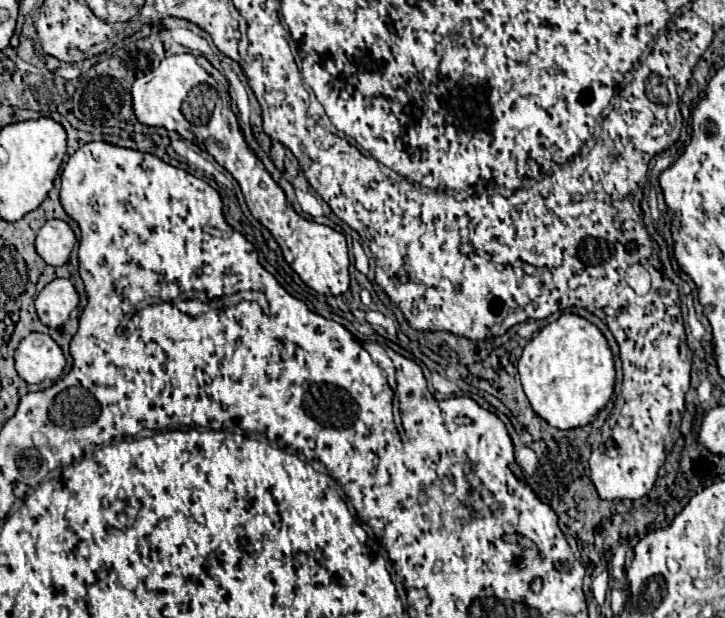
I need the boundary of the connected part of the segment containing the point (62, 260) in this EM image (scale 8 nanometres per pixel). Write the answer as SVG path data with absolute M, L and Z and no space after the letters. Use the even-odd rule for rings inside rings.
M48 220L36 236L36 250L50 266L64 266L74 244L76 236L64 220Z

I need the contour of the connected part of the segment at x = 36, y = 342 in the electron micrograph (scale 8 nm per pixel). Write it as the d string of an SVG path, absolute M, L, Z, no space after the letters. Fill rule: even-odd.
M32 332L20 342L14 358L18 374L28 384L56 380L66 366L66 356L58 342L40 332Z

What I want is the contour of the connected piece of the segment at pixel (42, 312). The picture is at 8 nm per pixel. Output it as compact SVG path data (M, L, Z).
M56 278L38 294L36 312L46 326L58 328L68 320L78 302L80 298L74 284L66 278Z

